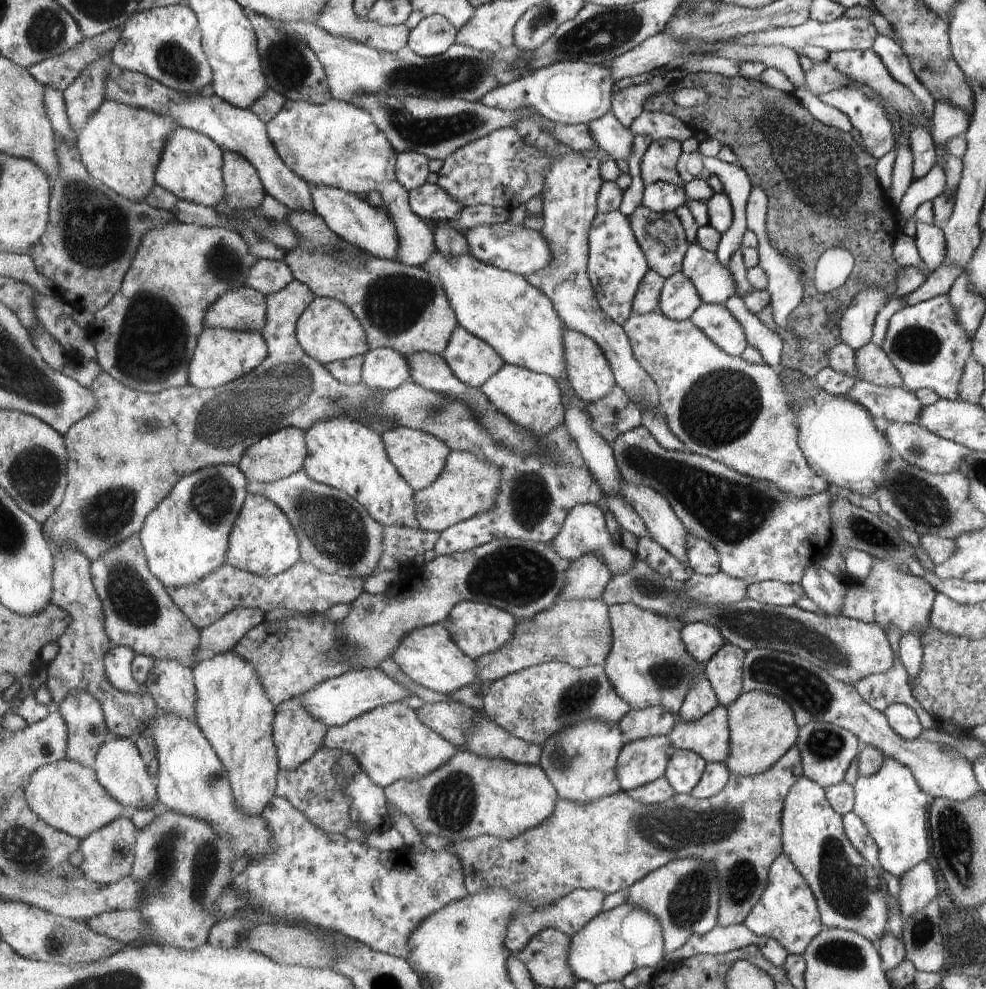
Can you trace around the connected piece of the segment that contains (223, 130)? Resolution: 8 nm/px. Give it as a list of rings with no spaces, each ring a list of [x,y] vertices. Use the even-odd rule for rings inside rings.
[[[115,63],[110,66],[110,74],[106,78],[106,100],[171,117],[179,125],[207,135],[224,151],[235,151],[247,157],[247,160],[256,166],[269,195],[279,199],[291,210],[315,212],[310,184],[292,171],[279,156],[271,142],[266,122],[263,122],[263,119],[253,110],[233,106],[214,93],[187,97],[146,74],[125,70]]]

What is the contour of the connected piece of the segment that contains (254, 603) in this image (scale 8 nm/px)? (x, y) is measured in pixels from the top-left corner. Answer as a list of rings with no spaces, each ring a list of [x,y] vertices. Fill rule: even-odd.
[[[303,560],[299,561],[297,565],[292,566],[289,570],[276,574],[274,577],[262,577],[248,573],[227,563],[222,568],[219,568],[217,572],[202,578],[202,581],[199,581],[197,585],[178,589],[166,587],[166,589],[175,601],[175,604],[187,615],[187,618],[190,618],[190,621],[195,623],[196,627],[206,629],[208,626],[213,625],[216,620],[235,609],[254,608],[264,610],[265,613],[273,612],[273,610],[297,610],[298,613],[317,614],[319,612],[327,612],[335,604],[351,605],[352,602],[355,602],[366,592],[364,589],[366,580],[367,578],[347,578],[337,573],[327,574]]]

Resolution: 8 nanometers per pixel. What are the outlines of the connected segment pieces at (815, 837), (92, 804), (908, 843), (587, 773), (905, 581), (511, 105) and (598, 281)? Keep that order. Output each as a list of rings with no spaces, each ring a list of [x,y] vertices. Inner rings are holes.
[[[803,776],[791,785],[789,792],[783,799],[780,812],[780,839],[781,850],[791,861],[792,867],[805,881],[806,887],[812,892],[816,909],[823,928],[833,927],[853,931],[861,935],[876,947],[879,937],[887,931],[887,916],[883,897],[886,888],[885,881],[877,879],[872,881],[864,875],[869,865],[865,859],[849,843],[841,826],[841,817],[831,810],[827,802],[825,791],[818,784]]]
[[[69,758],[41,767],[24,787],[30,807],[56,829],[82,840],[96,830],[119,820],[132,810],[119,802],[100,782],[95,769]]]
[[[885,757],[880,769],[868,777],[858,775],[852,784],[852,811],[864,824],[877,846],[877,862],[882,870],[901,878],[912,866],[931,859],[927,811],[932,798],[916,785],[911,771],[896,760]]]
[[[601,719],[579,721],[544,742],[540,766],[556,786],[560,798],[585,804],[622,790],[618,758],[623,747],[623,731],[619,723]]]
[[[875,557],[871,558],[869,572],[863,580],[855,579],[849,574],[840,577],[844,585],[840,615],[864,623],[878,624],[883,632],[889,624],[895,625],[901,635],[915,629],[918,637],[922,638],[926,626],[930,624],[928,614],[934,601],[935,590],[913,571]]]
[[[575,58],[573,60],[562,60],[547,68],[535,71],[532,75],[493,89],[490,97],[483,97],[482,100],[487,106],[511,109],[512,111],[516,109],[533,109],[555,123],[563,123],[566,125],[589,124],[596,118],[605,117],[607,113],[611,112],[612,96],[614,95],[612,93],[613,83],[614,75],[608,64],[589,64]]]
[[[619,210],[597,213],[590,228],[588,273],[603,310],[623,326],[634,313],[634,300],[642,280],[651,270],[646,253],[631,230],[628,218]]]

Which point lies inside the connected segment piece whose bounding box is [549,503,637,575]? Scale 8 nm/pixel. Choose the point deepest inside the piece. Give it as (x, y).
(585, 531)

